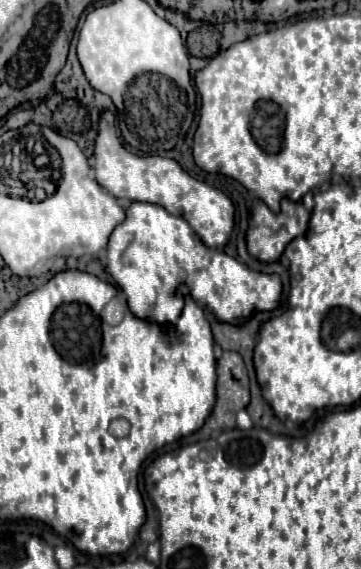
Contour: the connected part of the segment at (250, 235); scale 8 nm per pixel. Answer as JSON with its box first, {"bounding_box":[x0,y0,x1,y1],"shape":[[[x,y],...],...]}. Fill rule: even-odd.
{"bounding_box":[245,198,309,262],"shape":[[[285,198],[285,200],[281,202],[281,212],[275,214],[275,212],[271,212],[271,210],[267,208],[265,202],[259,200],[259,202],[255,204],[255,208],[253,208],[253,212],[251,212],[249,228],[247,228],[247,232],[245,232],[247,250],[249,250],[251,256],[255,256],[255,258],[259,258],[259,260],[263,260],[263,262],[275,262],[275,260],[279,260],[279,256],[283,254],[285,246],[287,246],[293,238],[305,234],[307,226],[309,226],[309,210],[305,210],[305,206],[303,206],[301,202],[293,202],[293,200],[287,200],[287,198]]]}

